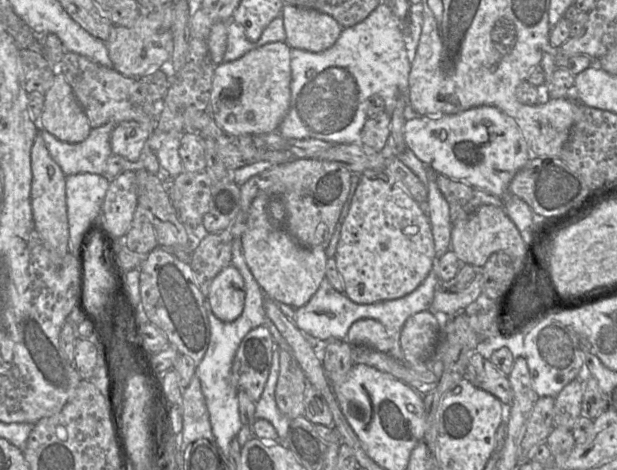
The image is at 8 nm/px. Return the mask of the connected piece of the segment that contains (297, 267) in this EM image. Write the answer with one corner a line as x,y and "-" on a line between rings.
258,195
252,202
247,229
242,234
245,261
266,297
294,308
307,304
325,278
327,257
323,249
298,244
285,230
273,228
267,217
268,196

